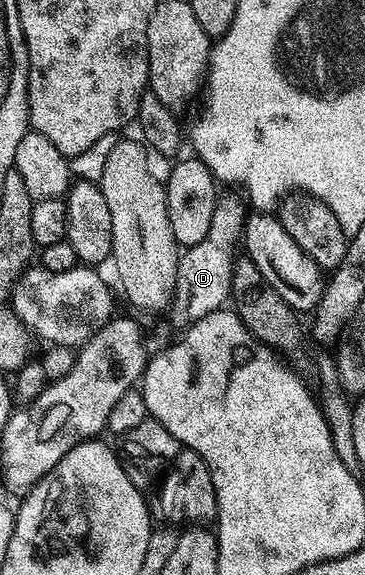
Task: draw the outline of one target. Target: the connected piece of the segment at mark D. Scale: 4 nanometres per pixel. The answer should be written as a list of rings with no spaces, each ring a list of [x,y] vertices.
[[[218,200],[215,215],[211,215],[211,228],[207,230],[207,235],[200,243],[188,246],[180,254],[173,300],[169,302],[167,310],[169,321],[177,331],[188,329],[196,321],[203,319],[203,315],[211,315],[211,311],[222,308],[230,300],[233,262],[243,237],[247,216],[246,202],[241,201]]]

